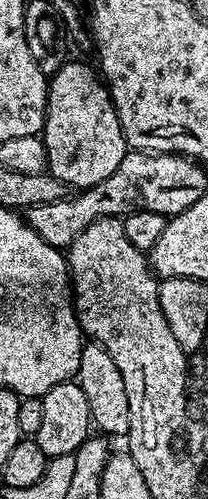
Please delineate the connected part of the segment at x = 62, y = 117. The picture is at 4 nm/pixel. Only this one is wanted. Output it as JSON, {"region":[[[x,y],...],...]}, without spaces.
{"region":[[[73,60],[65,64],[48,81],[49,105],[45,111],[43,139],[50,176],[59,178],[66,186],[73,184],[84,190],[115,174],[115,166],[123,162],[127,151],[125,135],[102,77],[85,64]]]}

